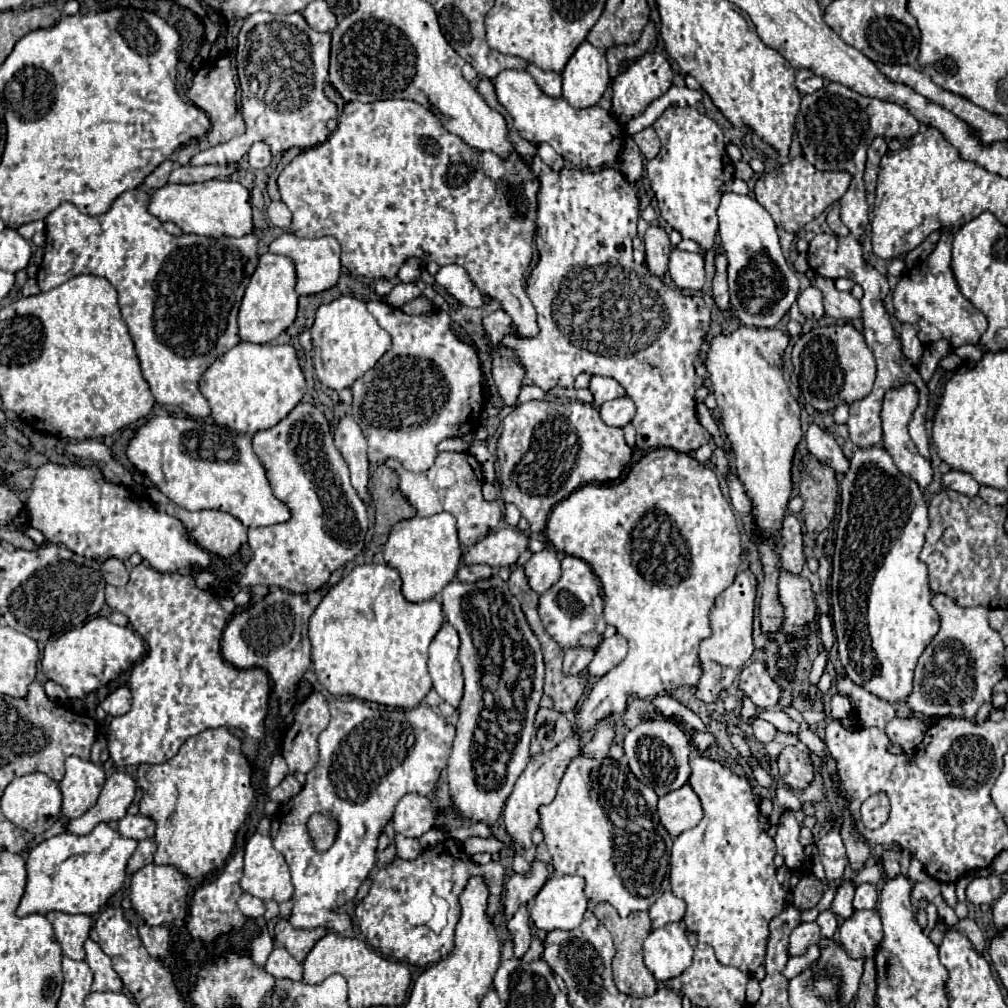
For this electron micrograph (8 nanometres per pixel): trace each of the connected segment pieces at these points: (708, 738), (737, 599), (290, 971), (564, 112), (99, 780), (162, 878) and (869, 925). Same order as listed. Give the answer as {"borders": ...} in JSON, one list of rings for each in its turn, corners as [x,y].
{"borders":[[[[708,730],[694,732],[694,736],[692,736],[692,744],[694,744],[700,752],[704,752],[708,746],[712,746],[712,744],[714,744],[714,734],[712,734],[712,732],[708,732]]],[[[742,570],[736,574],[736,580],[730,588],[726,588],[718,598],[710,612],[712,636],[702,640],[700,644],[700,662],[704,674],[698,682],[696,698],[702,702],[714,702],[722,690],[726,690],[736,676],[742,672],[744,664],[752,656],[753,618],[755,610],[757,580],[750,570]]],[[[274,948],[272,954],[268,956],[268,962],[266,962],[266,972],[270,972],[274,978],[282,980],[282,978],[288,978],[288,980],[302,980],[302,964],[296,962],[286,948]]],[[[526,70],[500,72],[494,80],[494,88],[498,102],[510,112],[514,126],[524,140],[532,142],[534,146],[544,142],[550,144],[564,160],[582,170],[600,170],[616,164],[624,146],[624,130],[610,110],[600,106],[576,110],[564,98],[550,98],[538,88],[536,80]]],[[[70,756],[66,760],[66,776],[60,782],[64,796],[62,814],[66,814],[68,818],[80,818],[96,804],[104,782],[106,774],[98,764]]],[[[148,864],[132,876],[132,884],[130,884],[132,908],[144,918],[148,926],[156,926],[156,924],[182,926],[186,916],[186,892],[188,892],[188,884],[184,874],[180,874],[172,866]]],[[[854,910],[854,914],[840,926],[840,944],[848,956],[874,958],[882,940],[880,916],[876,910]]]]}

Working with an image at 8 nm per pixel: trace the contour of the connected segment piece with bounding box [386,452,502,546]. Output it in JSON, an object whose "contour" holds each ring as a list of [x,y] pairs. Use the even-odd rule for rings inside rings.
{"contour":[[[440,452],[434,468],[424,474],[414,474],[404,470],[402,464],[394,458],[388,458],[386,464],[394,468],[400,476],[400,490],[410,500],[410,504],[418,510],[418,516],[434,516],[438,512],[450,512],[458,520],[458,538],[462,546],[472,546],[480,538],[484,538],[490,530],[494,530],[502,518],[502,510],[498,502],[486,502],[482,498],[482,468],[472,454],[458,452]]]}

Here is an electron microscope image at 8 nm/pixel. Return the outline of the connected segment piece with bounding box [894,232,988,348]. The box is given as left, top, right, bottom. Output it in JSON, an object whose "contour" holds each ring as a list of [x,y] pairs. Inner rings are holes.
{"contour":[[[942,232],[934,252],[900,278],[894,290],[894,308],[896,318],[900,322],[910,322],[918,326],[918,338],[922,344],[946,338],[954,348],[958,348],[964,344],[978,344],[980,336],[986,332],[988,322],[984,314],[978,312],[960,294],[950,270],[950,250],[952,250],[952,234]]]}

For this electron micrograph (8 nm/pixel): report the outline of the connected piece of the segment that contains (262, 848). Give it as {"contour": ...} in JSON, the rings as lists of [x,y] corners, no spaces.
{"contour":[[[254,834],[244,850],[244,876],[240,880],[244,892],[262,898],[284,902],[294,894],[290,868],[280,852],[274,850],[270,836]]]}

